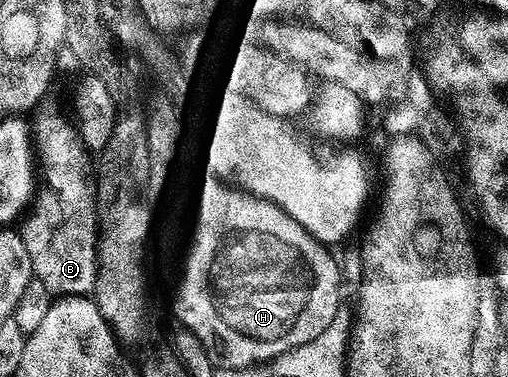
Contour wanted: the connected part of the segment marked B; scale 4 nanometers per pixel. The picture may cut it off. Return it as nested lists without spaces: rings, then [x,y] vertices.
[[[43,116],[39,121],[34,121],[33,138],[37,143],[37,152],[41,157],[41,164],[46,167],[47,182],[52,190],[46,192],[37,208],[35,218],[29,219],[21,235],[25,248],[30,254],[32,275],[44,283],[52,296],[82,297],[94,293],[100,278],[99,249],[100,225],[97,211],[97,198],[93,184],[87,180],[89,162],[88,149],[78,137],[76,129],[69,127],[57,116]]]

